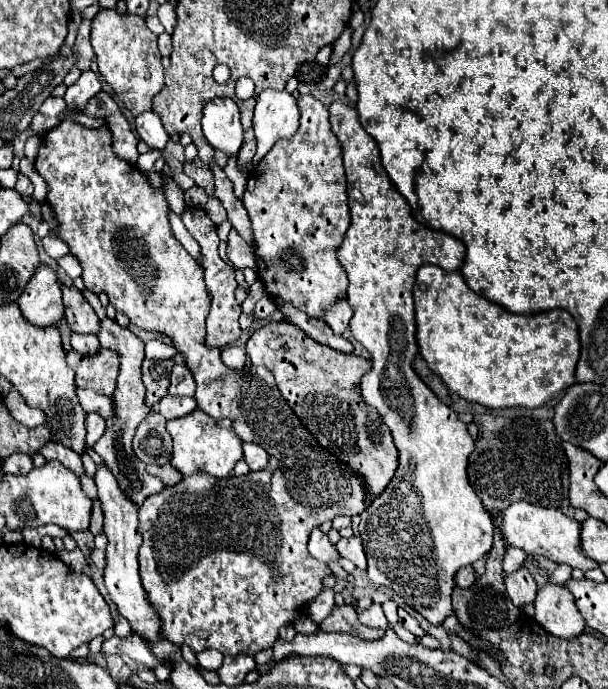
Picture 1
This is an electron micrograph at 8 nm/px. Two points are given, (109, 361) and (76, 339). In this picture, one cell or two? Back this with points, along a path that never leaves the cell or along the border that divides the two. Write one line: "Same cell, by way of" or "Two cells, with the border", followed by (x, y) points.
Two cells, with the border (73, 348), (76, 351), (78, 351), (78, 353), (82, 353), (83, 356), (93, 356), (93, 354), (98, 353), (98, 351), (101, 349), (101, 346)

